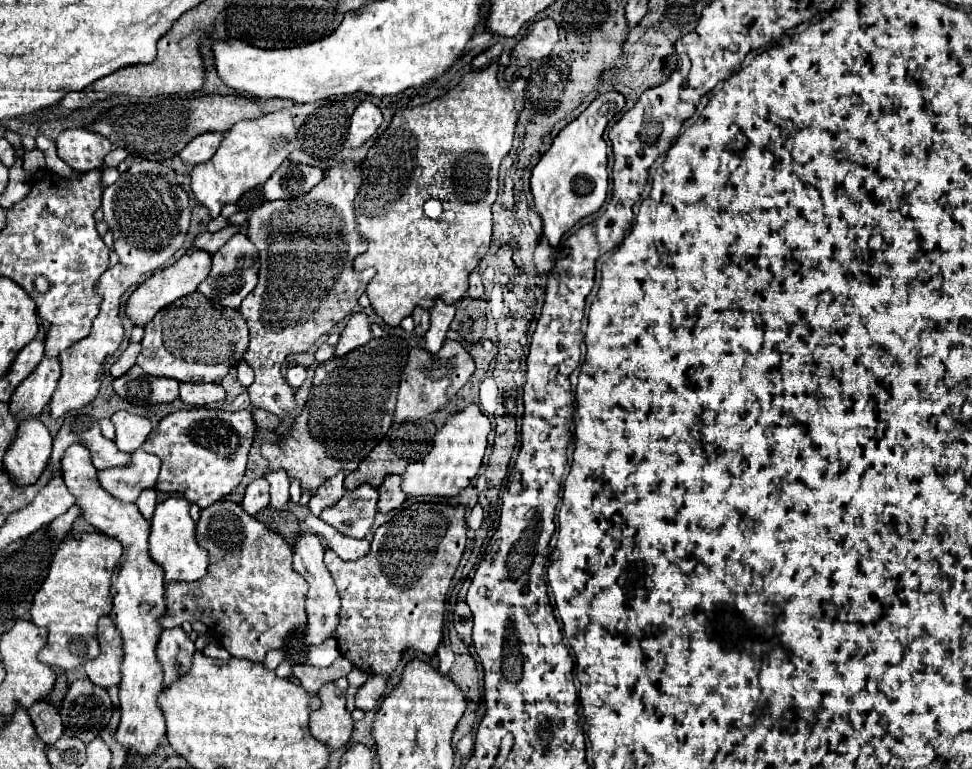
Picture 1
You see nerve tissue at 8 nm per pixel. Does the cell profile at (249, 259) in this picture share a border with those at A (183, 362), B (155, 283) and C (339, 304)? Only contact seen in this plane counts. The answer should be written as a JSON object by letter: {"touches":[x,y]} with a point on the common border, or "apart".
{"A":{"touches":[216,300]},"B":{"touches":[207,275]},"C":{"touches":[258,270]}}

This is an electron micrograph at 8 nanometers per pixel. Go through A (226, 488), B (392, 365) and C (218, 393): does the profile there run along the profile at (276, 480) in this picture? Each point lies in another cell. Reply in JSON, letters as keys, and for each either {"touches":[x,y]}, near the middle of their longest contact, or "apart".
{"A":"apart","B":{"touches":[281,469]},"C":"apart"}

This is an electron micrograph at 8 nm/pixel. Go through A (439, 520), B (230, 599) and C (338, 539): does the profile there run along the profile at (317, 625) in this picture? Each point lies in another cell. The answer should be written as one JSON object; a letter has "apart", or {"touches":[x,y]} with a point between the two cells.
{"A":{"touches":[337,591]},"B":{"touches":[306,584]},"C":{"touches":[311,533]}}

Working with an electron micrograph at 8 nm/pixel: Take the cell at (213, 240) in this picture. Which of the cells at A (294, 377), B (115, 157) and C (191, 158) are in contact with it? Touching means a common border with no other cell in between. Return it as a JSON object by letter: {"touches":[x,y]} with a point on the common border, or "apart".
{"A":"apart","B":"apart","C":"apart"}

